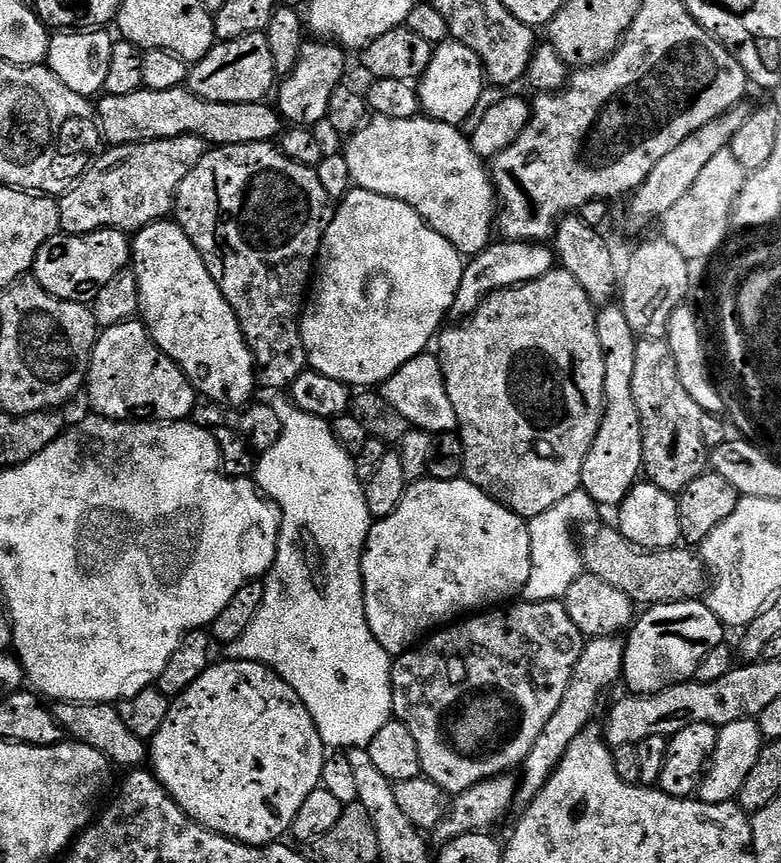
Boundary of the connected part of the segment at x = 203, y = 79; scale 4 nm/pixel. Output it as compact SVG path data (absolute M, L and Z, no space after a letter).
M263 32L217 42L210 50L210 54L206 54L206 58L191 65L186 81L188 89L198 98L206 98L206 102L250 102L251 104L261 103L267 97L264 95L268 91L271 93L277 84L274 54L270 54L270 42Z

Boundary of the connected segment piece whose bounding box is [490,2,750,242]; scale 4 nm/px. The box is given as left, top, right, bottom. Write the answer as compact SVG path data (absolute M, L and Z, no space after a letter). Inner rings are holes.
M680 2L676 4L676 8L668 8L664 12L664 16L668 20L676 20L676 24L647 24L643 15L634 18L634 22L630 26L630 30L624 36L624 40L616 47L615 54L609 60L603 60L601 64L596 64L592 68L581 68L571 73L570 79L563 89L555 94L540 94L533 99L530 104L530 115L528 124L522 130L522 134L518 134L516 141L512 143L506 150L502 150L497 156L491 157L490 175L492 183L496 186L497 197L502 201L502 207L498 212L498 228L505 240L531 240L533 242L548 242L556 235L556 226L558 221L569 215L579 213L582 206L586 206L586 202L594 202L595 200L615 201L615 196L627 197L642 186L642 182L646 182L646 178L650 174L650 170L654 170L654 166L658 166L660 159L666 154L670 154L670 150L674 150L674 146L678 146L681 142L686 142L686 138L690 138L690 134L694 134L694 130L702 130L702 126L706 126L706 122L714 122L714 118L718 118L722 114L726 114L726 110L730 110L735 104L741 103L745 99L744 96L750 89L750 81L748 76L742 70L742 66L738 62L738 58L732 56L732 52L722 42L718 42L712 37L704 27L697 22L690 14L690 10L686 10L686 6Z

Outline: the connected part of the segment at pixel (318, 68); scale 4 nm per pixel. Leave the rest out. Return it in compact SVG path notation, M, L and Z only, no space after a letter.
M312 38L304 43L294 70L283 77L275 93L275 107L287 123L289 120L289 125L317 126L327 121L330 94L334 94L334 90L338 90L338 86L346 80L344 71L348 68L348 56L349 53L335 42Z

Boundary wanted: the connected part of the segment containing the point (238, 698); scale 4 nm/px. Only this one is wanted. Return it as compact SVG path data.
M221 659L222 662L209 664L206 671L180 696L175 697L168 705L166 722L162 722L162 730L154 734L150 741L150 765L160 785L169 792L178 802L178 806L187 816L198 824L204 825L211 832L217 832L220 836L226 836L229 840L237 840L239 844L254 844L263 846L266 844L277 843L281 838L287 837L292 830L294 818L298 815L298 810L306 798L315 788L321 787L322 766L326 755L326 746L314 726L314 718L302 706L302 698L294 694L294 690L282 679L277 672L272 672L265 664L258 662L246 662L245 660Z

